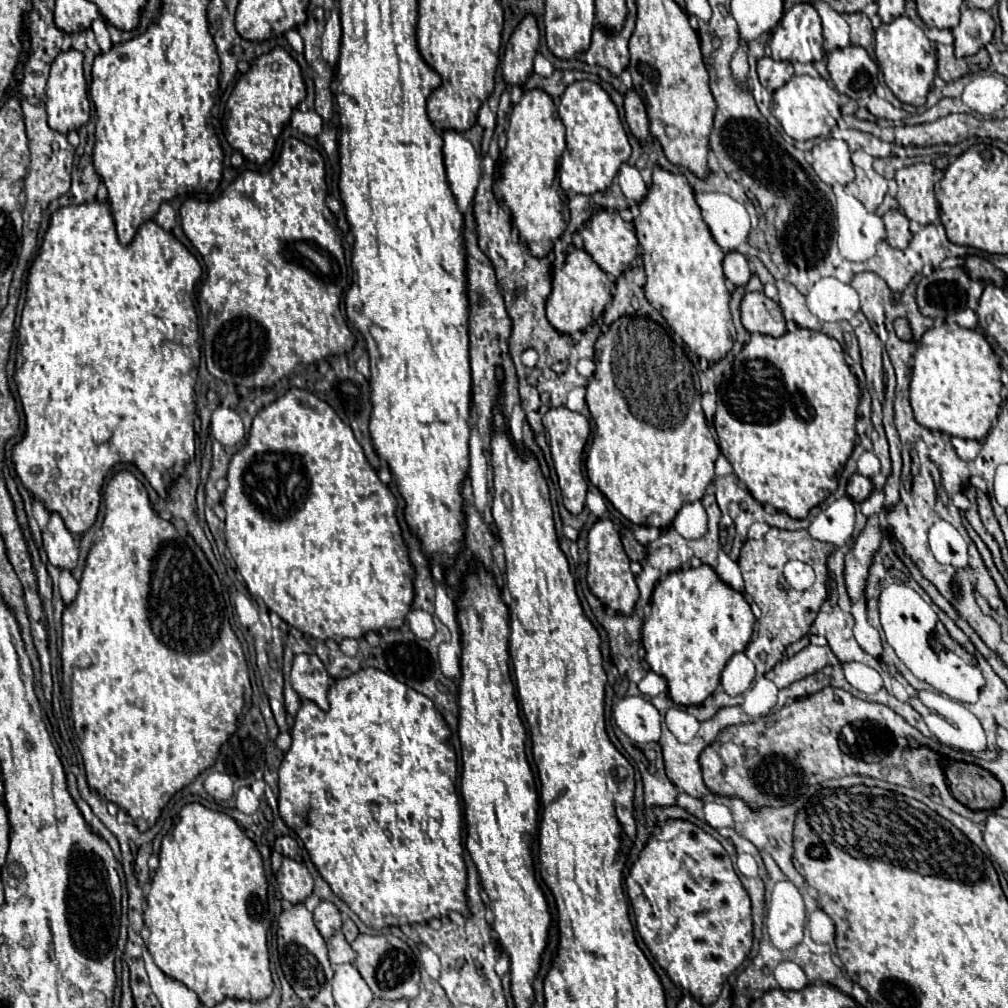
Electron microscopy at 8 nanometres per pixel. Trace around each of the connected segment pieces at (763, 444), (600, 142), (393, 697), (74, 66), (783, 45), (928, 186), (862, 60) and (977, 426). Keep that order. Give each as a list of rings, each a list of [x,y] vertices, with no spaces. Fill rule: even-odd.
[[[796,328],[792,332],[788,330],[780,338],[752,334],[750,340],[744,344],[744,348],[734,358],[732,380],[722,382],[722,386],[718,390],[718,408],[716,408],[716,414],[714,414],[714,428],[718,432],[718,446],[720,446],[722,454],[726,456],[726,460],[732,464],[732,468],[734,468],[736,476],[740,478],[740,482],[746,484],[746,488],[750,490],[750,494],[760,504],[770,504],[776,510],[786,512],[792,518],[806,518],[812,508],[816,508],[820,502],[824,502],[838,488],[838,476],[844,470],[844,464],[846,464],[848,456],[852,454],[852,450],[854,450],[854,440],[856,440],[856,426],[854,424],[856,424],[856,416],[858,416],[856,414],[858,404],[860,404],[858,380],[850,372],[848,364],[844,362],[844,350],[842,350],[842,346],[832,336],[828,336],[824,332],[806,330],[806,328]]]
[[[578,80],[570,84],[562,94],[558,112],[566,126],[566,152],[562,154],[558,170],[560,186],[564,188],[564,192],[576,192],[586,196],[594,192],[604,192],[632,152],[616,104],[600,84],[590,80]]]
[[[362,668],[360,672],[340,678],[330,686],[328,692],[330,710],[322,712],[314,702],[302,700],[302,706],[294,718],[292,728],[292,746],[286,752],[280,768],[278,768],[278,804],[280,816],[290,830],[298,834],[310,852],[312,862],[316,864],[322,878],[330,884],[332,892],[340,896],[358,918],[376,930],[386,926],[402,926],[402,924],[428,924],[434,918],[446,918],[450,912],[460,912],[468,916],[468,898],[466,898],[466,864],[464,864],[464,848],[462,848],[462,810],[456,794],[456,752],[450,742],[450,728],[444,716],[434,708],[432,700],[424,694],[412,690],[410,686],[398,682],[396,678],[376,670]]]
[[[68,50],[56,56],[52,62],[48,86],[46,86],[46,112],[50,128],[68,134],[72,130],[80,130],[90,120],[90,102],[88,102],[88,84],[82,72],[84,56],[78,50]]]
[[[802,2],[782,16],[768,46],[774,60],[816,62],[822,58],[822,42],[820,16],[812,4]]]
[[[912,164],[896,172],[898,194],[896,200],[904,214],[918,224],[932,224],[938,218],[938,202],[934,198],[934,184],[943,172],[932,164]]]
[[[862,46],[832,50],[828,72],[836,90],[854,100],[868,98],[878,84],[878,66]]]
[[[944,322],[920,338],[914,360],[910,404],[916,422],[948,436],[982,440],[996,422],[1002,404],[1000,362],[984,334]]]

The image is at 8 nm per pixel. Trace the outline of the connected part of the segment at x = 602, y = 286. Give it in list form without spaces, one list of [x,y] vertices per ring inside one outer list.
[[[574,248],[566,254],[566,262],[564,262],[562,270],[554,272],[552,292],[546,300],[546,316],[558,332],[574,334],[574,332],[590,326],[602,314],[602,310],[610,302],[610,298],[612,296],[610,296],[608,274],[602,272],[602,268],[598,268],[598,264],[594,264],[592,256],[586,250]]]

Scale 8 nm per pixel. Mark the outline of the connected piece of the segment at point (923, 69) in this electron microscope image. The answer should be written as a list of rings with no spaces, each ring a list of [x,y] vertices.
[[[900,16],[890,24],[882,24],[876,30],[876,48],[874,48],[878,66],[884,72],[884,80],[892,94],[902,102],[910,106],[924,106],[928,92],[932,90],[936,70],[938,70],[938,58],[936,48],[928,40],[926,32],[916,26],[908,16]]]

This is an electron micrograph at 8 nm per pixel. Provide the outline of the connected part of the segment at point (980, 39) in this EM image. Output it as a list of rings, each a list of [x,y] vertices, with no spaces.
[[[964,4],[960,24],[952,32],[956,38],[954,40],[956,56],[966,58],[976,54],[982,46],[986,46],[992,40],[994,20],[986,10],[972,10]]]

